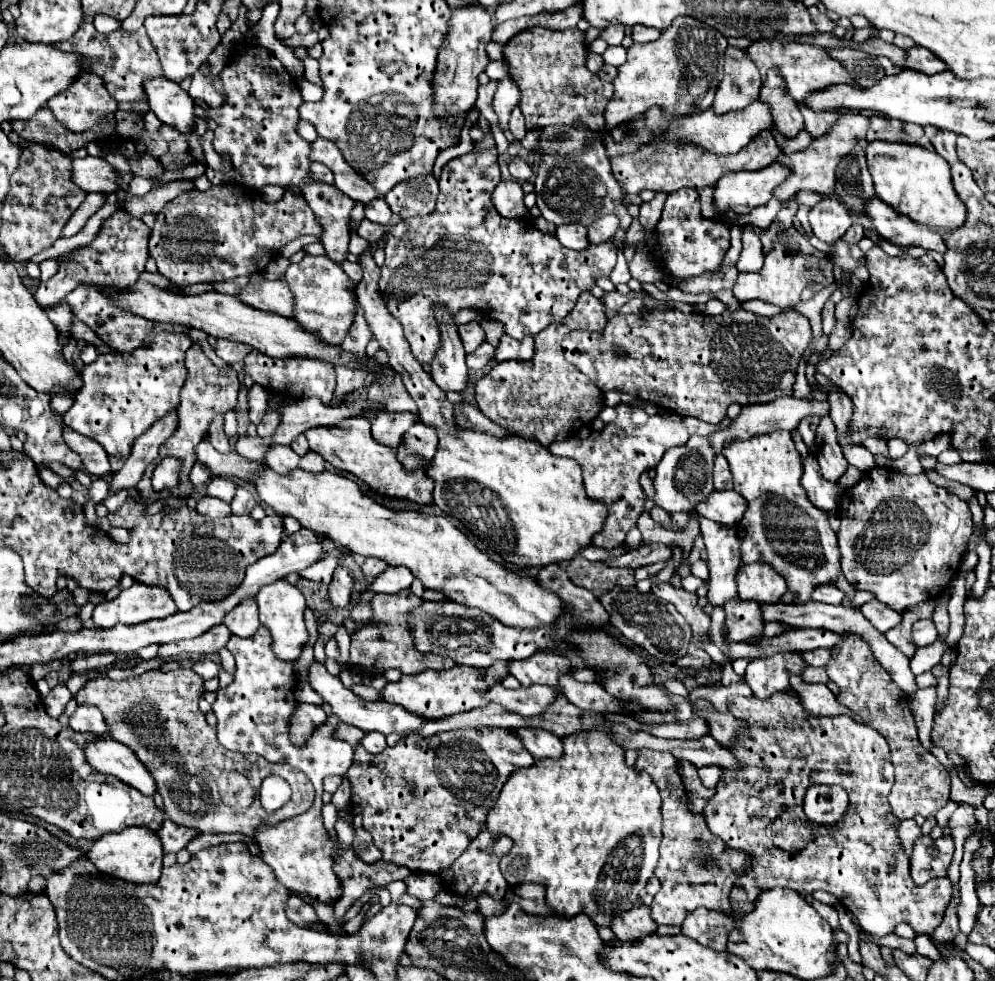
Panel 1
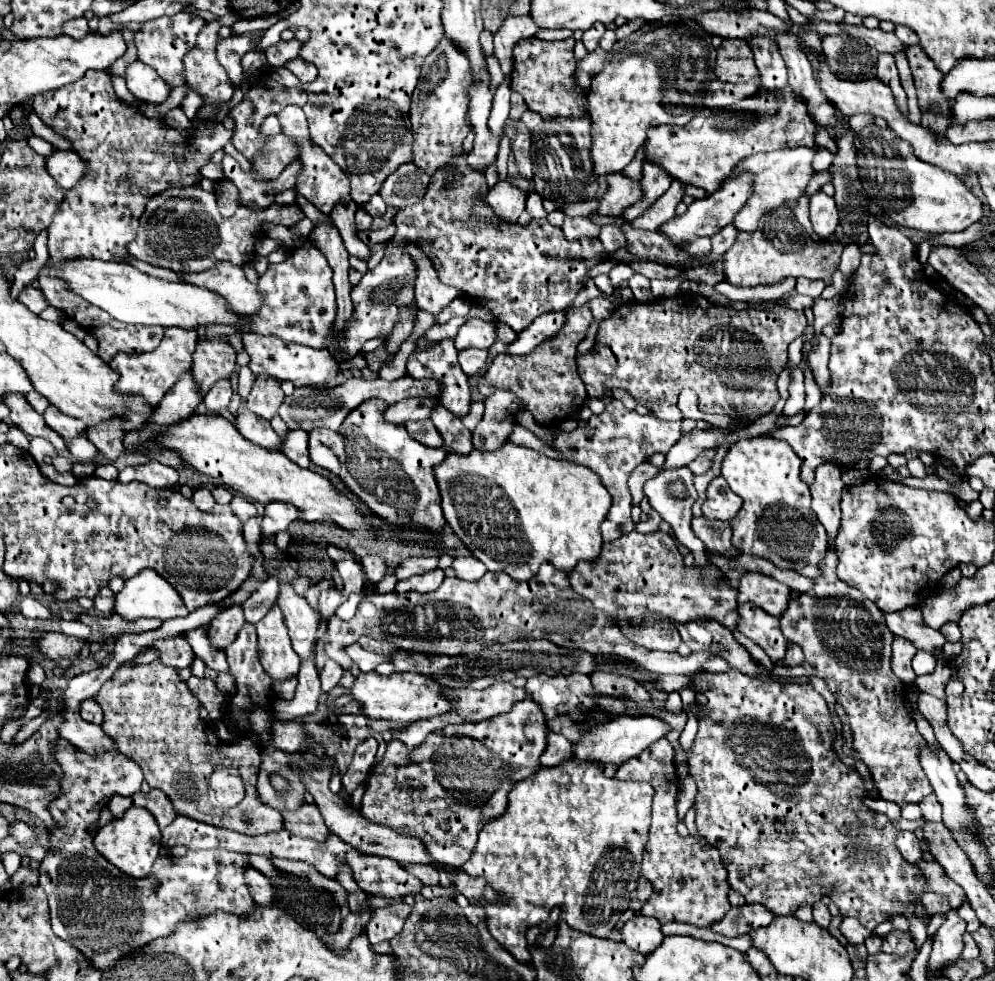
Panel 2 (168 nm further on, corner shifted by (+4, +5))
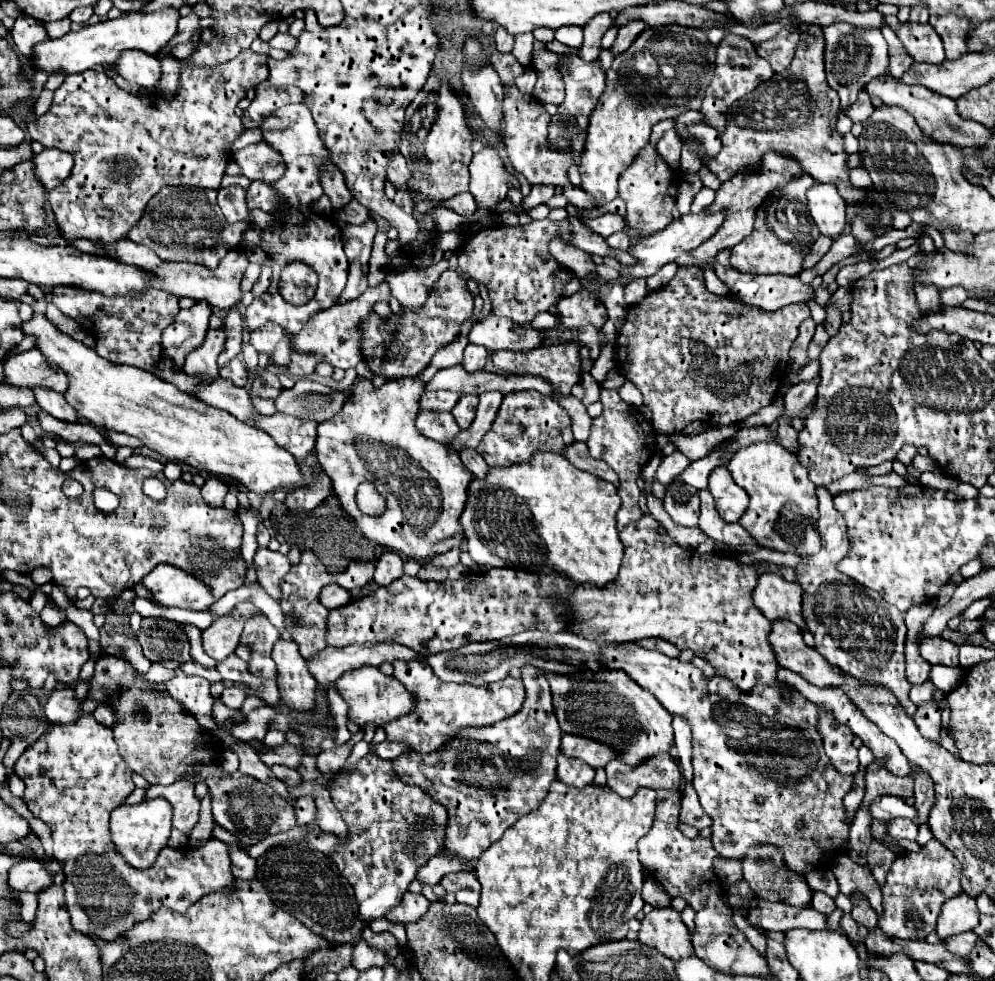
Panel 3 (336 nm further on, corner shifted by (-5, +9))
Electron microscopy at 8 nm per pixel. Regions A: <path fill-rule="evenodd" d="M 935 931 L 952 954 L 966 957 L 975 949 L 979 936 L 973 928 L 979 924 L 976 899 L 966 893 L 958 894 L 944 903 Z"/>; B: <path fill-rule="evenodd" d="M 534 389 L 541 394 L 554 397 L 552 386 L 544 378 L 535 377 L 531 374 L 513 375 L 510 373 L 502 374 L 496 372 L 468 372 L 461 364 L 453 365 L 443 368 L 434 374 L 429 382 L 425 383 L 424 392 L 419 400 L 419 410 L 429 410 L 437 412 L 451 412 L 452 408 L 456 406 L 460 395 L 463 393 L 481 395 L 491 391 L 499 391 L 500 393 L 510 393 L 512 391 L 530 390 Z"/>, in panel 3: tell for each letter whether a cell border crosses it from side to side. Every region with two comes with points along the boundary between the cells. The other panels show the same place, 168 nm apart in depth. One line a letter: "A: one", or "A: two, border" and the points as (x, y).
A: two, border (972, 931), (957, 933), (943, 943)
B: two, border (425, 391), (444, 389), (460, 394)

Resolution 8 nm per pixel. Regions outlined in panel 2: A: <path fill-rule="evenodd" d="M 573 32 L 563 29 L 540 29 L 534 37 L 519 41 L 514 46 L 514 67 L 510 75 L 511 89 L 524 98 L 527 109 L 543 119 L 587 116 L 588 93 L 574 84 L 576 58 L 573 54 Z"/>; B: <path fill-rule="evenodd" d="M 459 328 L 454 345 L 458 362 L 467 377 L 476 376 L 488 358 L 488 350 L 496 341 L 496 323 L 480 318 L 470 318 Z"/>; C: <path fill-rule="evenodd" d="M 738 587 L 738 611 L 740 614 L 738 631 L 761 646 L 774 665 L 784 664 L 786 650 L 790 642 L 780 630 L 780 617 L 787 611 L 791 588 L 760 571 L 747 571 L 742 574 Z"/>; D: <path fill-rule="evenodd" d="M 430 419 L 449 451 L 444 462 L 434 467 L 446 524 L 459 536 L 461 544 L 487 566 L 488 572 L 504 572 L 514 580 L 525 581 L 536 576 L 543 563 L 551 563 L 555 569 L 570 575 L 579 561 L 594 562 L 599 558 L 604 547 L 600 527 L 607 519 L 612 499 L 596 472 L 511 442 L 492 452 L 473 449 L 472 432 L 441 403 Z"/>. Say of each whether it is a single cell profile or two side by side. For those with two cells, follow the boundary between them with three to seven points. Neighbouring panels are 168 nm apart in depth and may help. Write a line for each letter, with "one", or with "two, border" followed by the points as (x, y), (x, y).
A: two, border (534, 37), (547, 41), (572, 37)
B: two, border (458, 351), (467, 347), (479, 347), (487, 351)
C: two, border (738, 603), (748, 601), (764, 609), (772, 616), (779, 618)
D: two, border (473, 449), (467, 454), (449, 451)

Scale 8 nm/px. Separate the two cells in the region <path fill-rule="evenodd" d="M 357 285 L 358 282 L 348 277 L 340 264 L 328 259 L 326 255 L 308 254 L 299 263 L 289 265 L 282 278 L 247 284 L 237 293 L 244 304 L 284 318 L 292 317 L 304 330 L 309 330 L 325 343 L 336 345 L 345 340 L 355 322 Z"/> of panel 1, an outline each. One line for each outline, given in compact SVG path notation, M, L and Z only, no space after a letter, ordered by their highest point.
M309 254L299 263L289 265L282 279L295 297L292 318L296 319L304 330L309 330L325 343L342 343L355 322L358 308L355 290L358 282L348 277L341 265L328 259L326 255Z
M282 278L264 279L256 284L247 284L237 293L244 304L254 309L268 311L284 318L292 317L294 314L295 297Z

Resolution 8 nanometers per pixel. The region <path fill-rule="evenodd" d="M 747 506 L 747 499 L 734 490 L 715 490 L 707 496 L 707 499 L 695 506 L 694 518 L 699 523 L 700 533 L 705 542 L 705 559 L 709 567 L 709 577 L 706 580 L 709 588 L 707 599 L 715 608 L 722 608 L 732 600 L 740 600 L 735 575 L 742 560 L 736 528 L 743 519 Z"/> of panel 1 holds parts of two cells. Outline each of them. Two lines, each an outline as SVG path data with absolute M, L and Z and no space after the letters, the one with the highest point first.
M715 490L707 499L697 503L695 514L724 527L738 528L747 509L747 499L734 490Z
M695 514L694 518L699 523L700 533L702 533L705 542L705 559L709 567L709 577L706 580L706 585L709 588L707 592L708 603L715 608L722 608L729 601L740 600L735 583L736 571L742 562L740 539L736 534L736 528L724 527L722 524L699 516L699 514Z

